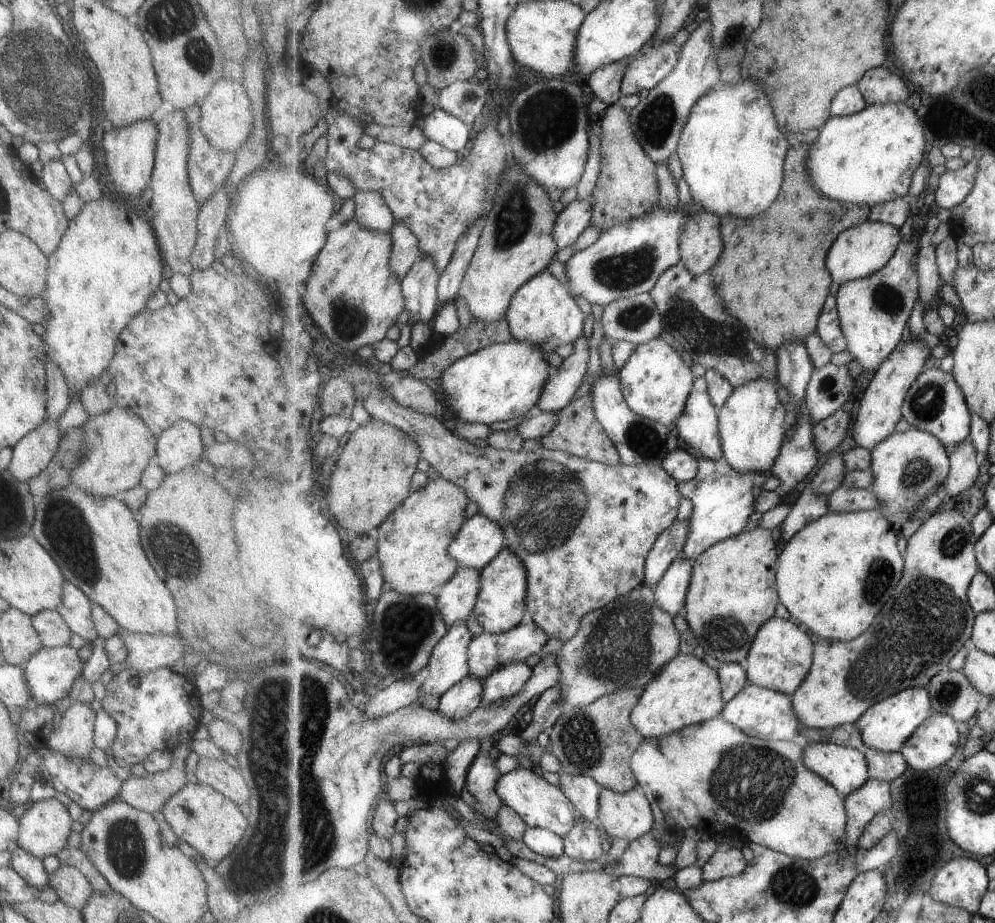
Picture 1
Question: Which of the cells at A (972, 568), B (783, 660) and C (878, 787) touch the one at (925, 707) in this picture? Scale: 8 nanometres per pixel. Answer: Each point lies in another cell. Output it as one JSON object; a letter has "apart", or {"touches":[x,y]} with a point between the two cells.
{"A":{"touches":[888,697]},"B":"apart","C":"apart"}

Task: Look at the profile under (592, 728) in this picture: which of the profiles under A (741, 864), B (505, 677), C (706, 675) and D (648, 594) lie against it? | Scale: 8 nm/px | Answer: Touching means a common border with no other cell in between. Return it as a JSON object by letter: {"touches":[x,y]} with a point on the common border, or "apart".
{"A":"apart","B":"apart","C":{"touches":[631,716]},"D":{"touches":[606,695]}}

